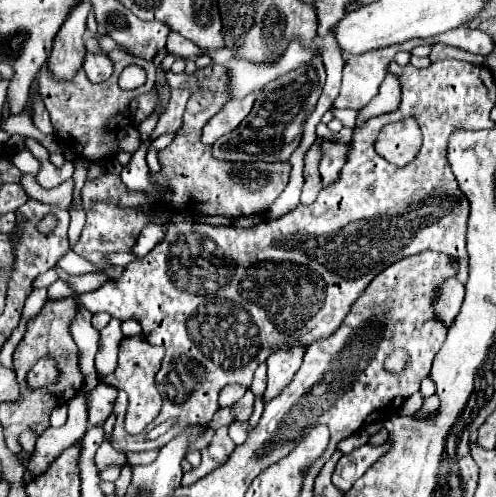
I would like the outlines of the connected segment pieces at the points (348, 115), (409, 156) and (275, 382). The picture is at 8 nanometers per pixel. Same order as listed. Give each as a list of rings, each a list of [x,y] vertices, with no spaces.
[[[333,109],[334,117],[340,120],[345,127],[354,128],[359,111],[353,109]]]
[[[405,119],[385,125],[379,133],[379,155],[389,163],[404,167],[415,159],[421,147],[421,131],[415,119]]]
[[[291,347],[291,349],[279,349],[269,355],[267,359],[269,381],[263,395],[265,401],[277,397],[283,391],[283,387],[291,381],[295,371],[301,367],[303,353],[305,353],[305,347]]]

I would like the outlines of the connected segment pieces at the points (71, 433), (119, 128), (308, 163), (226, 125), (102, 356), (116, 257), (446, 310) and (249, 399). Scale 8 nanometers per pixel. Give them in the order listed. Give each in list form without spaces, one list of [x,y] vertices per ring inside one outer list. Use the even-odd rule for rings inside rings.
[[[79,393],[69,401],[69,419],[65,427],[55,429],[49,427],[35,445],[35,451],[27,463],[27,475],[23,475],[23,481],[31,479],[31,475],[41,475],[61,453],[63,449],[75,445],[81,441],[89,427],[89,409],[87,409],[87,393]]]
[[[111,51],[109,53],[113,65],[115,65],[115,71],[113,75],[105,81],[105,83],[97,83],[93,85],[85,71],[79,69],[75,79],[69,79],[67,83],[55,83],[55,79],[51,79],[51,71],[47,65],[41,67],[41,73],[37,77],[39,81],[39,89],[43,93],[43,99],[45,99],[45,107],[51,115],[51,123],[53,123],[53,129],[55,129],[55,135],[65,143],[69,145],[77,155],[85,157],[85,159],[95,159],[95,157],[113,157],[121,151],[129,151],[129,153],[135,153],[135,149],[139,147],[139,133],[137,129],[131,125],[129,117],[123,113],[129,109],[129,101],[141,93],[147,93],[151,87],[153,87],[153,81],[155,81],[155,65],[151,61],[145,61],[145,59],[137,59],[125,51]],[[131,63],[137,63],[139,67],[143,67],[147,71],[147,81],[145,85],[133,89],[133,91],[123,91],[119,85],[117,85],[117,79],[119,79],[119,73],[131,65]]]
[[[313,145],[304,157],[303,203],[305,205],[311,205],[323,187],[321,173],[319,173],[319,159],[321,159],[321,151],[317,145]]]
[[[253,93],[247,95],[241,101],[237,101],[237,99],[227,101],[225,107],[215,117],[211,117],[211,121],[205,125],[201,141],[207,143],[207,145],[213,145],[221,135],[233,131],[245,119],[245,115],[249,115],[249,111],[253,107],[253,101],[255,101]]]
[[[112,317],[108,325],[100,331],[95,367],[101,376],[112,373],[117,367],[119,343],[123,338],[121,323],[120,319]]]
[[[111,253],[111,255],[109,255],[109,263],[111,263],[111,265],[127,267],[131,261],[141,261],[141,257],[137,257],[135,253]]]
[[[445,279],[443,287],[439,287],[439,293],[435,293],[437,299],[435,299],[435,315],[437,319],[443,321],[443,325],[451,327],[451,323],[455,321],[455,315],[459,313],[461,309],[461,303],[463,303],[463,295],[465,295],[465,287],[455,279]]]
[[[247,387],[247,393],[233,405],[233,411],[235,411],[235,421],[247,421],[253,413],[253,399],[255,395],[251,393],[251,389]]]

